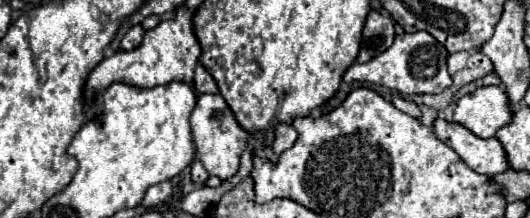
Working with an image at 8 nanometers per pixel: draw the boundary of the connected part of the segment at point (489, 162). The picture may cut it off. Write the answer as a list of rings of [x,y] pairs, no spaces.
[[[442,118],[434,120],[434,134],[450,148],[458,152],[458,156],[478,174],[494,176],[508,170],[508,162],[504,160],[504,148],[496,138],[478,138],[468,128],[456,122],[446,122]]]

